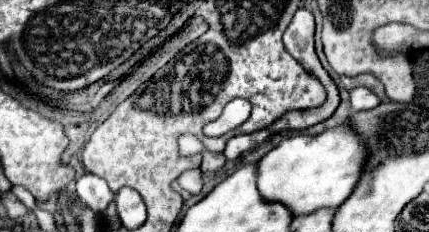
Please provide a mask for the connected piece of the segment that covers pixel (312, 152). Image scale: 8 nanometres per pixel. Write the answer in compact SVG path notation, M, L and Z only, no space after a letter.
M349 122L327 128L315 136L299 134L283 140L259 162L257 186L265 200L289 204L295 216L317 208L337 208L351 196L353 186L357 186L367 156L365 140Z

